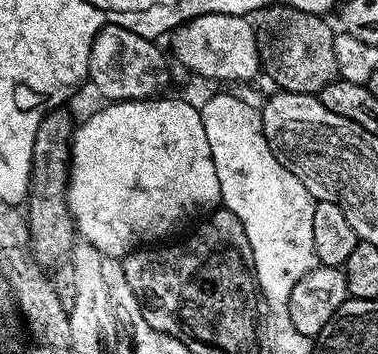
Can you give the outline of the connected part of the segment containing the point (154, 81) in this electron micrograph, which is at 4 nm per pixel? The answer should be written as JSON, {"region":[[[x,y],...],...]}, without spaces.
{"region":[[[105,25],[103,29],[98,31],[98,35],[92,44],[87,80],[90,82],[90,85],[92,81],[93,87],[102,96],[108,97],[104,99],[107,99],[109,102],[142,101],[155,98],[163,90],[160,88],[168,81],[169,58],[166,56],[166,53],[166,58],[164,58],[164,53],[159,49],[160,47],[155,41],[147,41],[146,39],[142,39],[142,35],[134,35],[134,31],[130,31],[126,27]]]}

